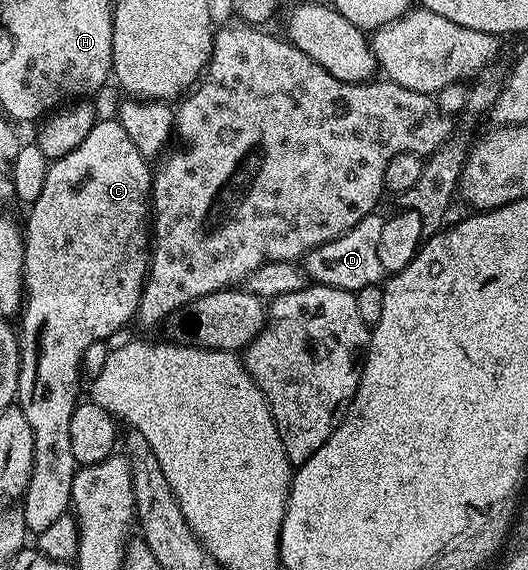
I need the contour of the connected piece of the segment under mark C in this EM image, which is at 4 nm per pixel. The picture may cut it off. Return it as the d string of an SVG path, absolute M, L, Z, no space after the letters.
M100 118L89 129L89 133L79 145L65 157L54 160L47 168L45 177L45 189L37 201L30 204L27 215L27 227L23 231L23 286L25 288L25 302L21 308L21 320L23 328L18 328L19 337L19 393L17 406L25 413L25 421L31 423L33 429L33 469L29 477L27 491L21 500L23 520L28 532L38 533L49 529L57 517L68 514L71 505L71 482L77 470L77 464L73 457L73 445L69 441L69 417L73 417L79 395L79 366L83 363L83 354L90 349L94 343L115 335L127 322L134 320L139 307L139 298L143 292L143 282L147 280L147 264L149 262L149 248L151 245L151 232L149 230L149 200L151 198L151 177L153 171L148 160L144 159L142 153L129 141L129 135L119 123L118 118Z

